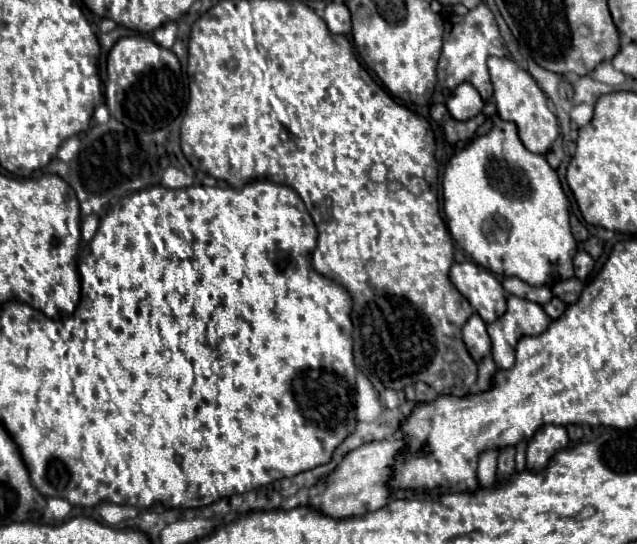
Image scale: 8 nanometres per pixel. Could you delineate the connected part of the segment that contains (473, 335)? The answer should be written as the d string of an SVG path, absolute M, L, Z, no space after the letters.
M474 313L462 327L462 337L466 343L468 353L474 361L480 361L482 357L490 355L490 337L486 333L486 323L478 313Z

